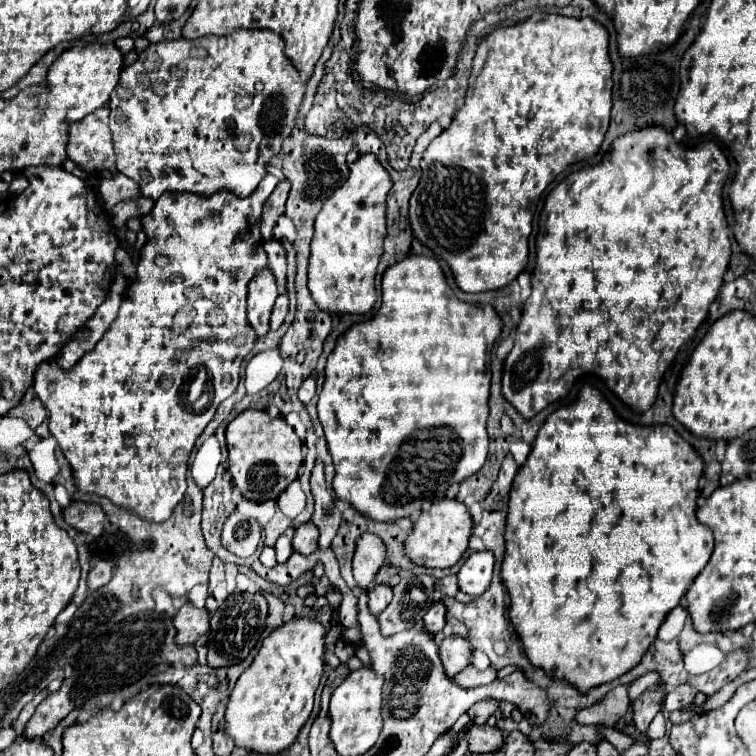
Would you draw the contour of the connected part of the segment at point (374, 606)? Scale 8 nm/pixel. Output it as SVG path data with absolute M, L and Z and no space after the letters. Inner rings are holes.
M375 585L369 589L369 613L379 615L391 601L391 587L389 585Z

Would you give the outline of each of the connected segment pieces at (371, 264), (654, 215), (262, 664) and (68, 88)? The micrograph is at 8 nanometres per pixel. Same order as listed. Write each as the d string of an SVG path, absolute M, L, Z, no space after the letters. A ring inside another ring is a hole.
M361 155L355 163L349 165L351 175L343 187L339 187L319 211L315 219L315 235L311 241L311 257L309 257L309 293L313 303L327 313L351 313L363 315L373 309L377 301L375 291L375 271L379 265L379 257L383 255L383 239L385 239L385 199L391 189L391 177L381 167L375 155Z
M635 129L635 133L625 133L623 137L619 137L619 141L615 141L611 151L603 157L599 165L585 167L577 173L571 173L549 193L545 201L545 209L539 219L536 263L531 275L533 291L529 299L523 303L521 321L515 329L515 345L503 365L501 393L505 401L509 401L523 415L523 419L533 419L547 405L567 397L573 383L581 375L603 377L607 389L637 413L645 413L655 403L657 387L661 383L663 373L675 359L681 345L695 335L697 327L705 319L709 305L715 301L719 293L723 275L729 265L731 239L729 239L729 225L723 211L723 185L727 181L727 175L729 175L727 157L714 141L706 141L697 147L685 149L679 143L675 143L673 135L667 133L665 129Z
M295 617L263 641L253 663L235 683L225 711L225 733L237 747L251 753L279 753L295 741L313 709L313 695L325 667L323 653L325 627L311 619Z
M93 43L85 47L71 47L63 51L57 61L49 67L47 87L67 107L65 121L75 123L93 113L95 109L109 103L113 89L119 85L119 73L123 65L123 55L113 43Z

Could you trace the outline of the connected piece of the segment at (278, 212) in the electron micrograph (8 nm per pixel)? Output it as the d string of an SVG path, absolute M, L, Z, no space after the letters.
M279 181L279 185L275 187L275 191L269 195L267 203L263 205L263 215L261 215L261 237L267 241L273 237L271 229L273 225L277 223L277 219L283 215L283 205L287 201L287 195L289 195L289 189L291 189L291 183L289 181Z

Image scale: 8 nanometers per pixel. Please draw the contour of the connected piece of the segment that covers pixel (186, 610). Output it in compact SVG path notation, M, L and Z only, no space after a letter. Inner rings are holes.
M185 603L173 617L173 625L177 629L175 641L179 645L191 645L209 631L209 613L205 607L197 609L191 603Z

